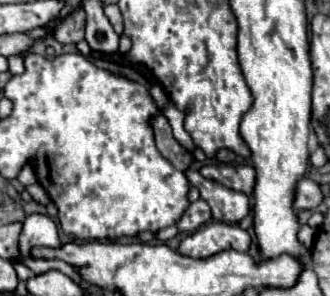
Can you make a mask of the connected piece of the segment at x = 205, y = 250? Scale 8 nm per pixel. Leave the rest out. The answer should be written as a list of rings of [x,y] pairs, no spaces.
[[[208,222],[200,226],[196,232],[188,234],[180,242],[180,254],[188,254],[192,258],[208,258],[212,254],[218,254],[220,250],[236,248],[240,252],[246,252],[252,244],[252,238],[246,230],[242,230],[238,224],[226,224],[226,222]]]

